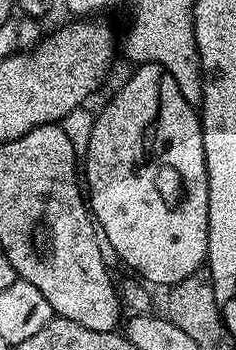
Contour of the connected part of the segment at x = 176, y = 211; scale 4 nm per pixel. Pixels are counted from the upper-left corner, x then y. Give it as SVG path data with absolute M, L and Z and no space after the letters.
M143 63L136 68L137 71L117 92L113 100L102 109L93 123L93 128L87 131L89 145L83 152L83 183L87 188L87 206L99 228L100 234L115 249L117 259L125 262L137 276L146 284L158 283L162 289L168 289L173 284L183 281L183 277L189 277L191 273L202 270L206 266L209 253L209 178L207 177L207 165L205 164L205 150L203 149L203 129L198 108L192 107L179 93L179 85L175 85L175 77L163 69L163 65Z

